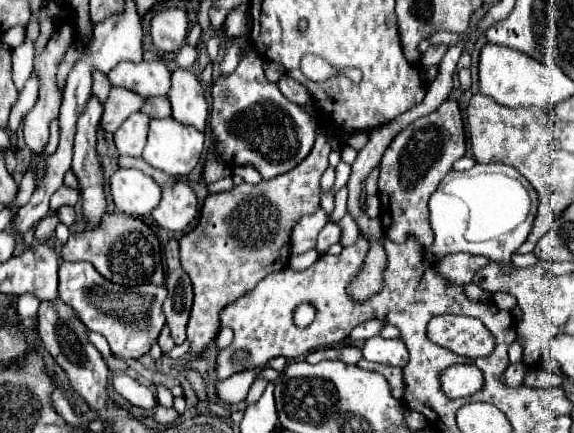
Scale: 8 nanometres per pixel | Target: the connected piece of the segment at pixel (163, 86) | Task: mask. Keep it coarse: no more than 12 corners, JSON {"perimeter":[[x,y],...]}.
{"perimeter":[[123,61],[109,71],[113,87],[141,97],[167,95],[163,61]]}

